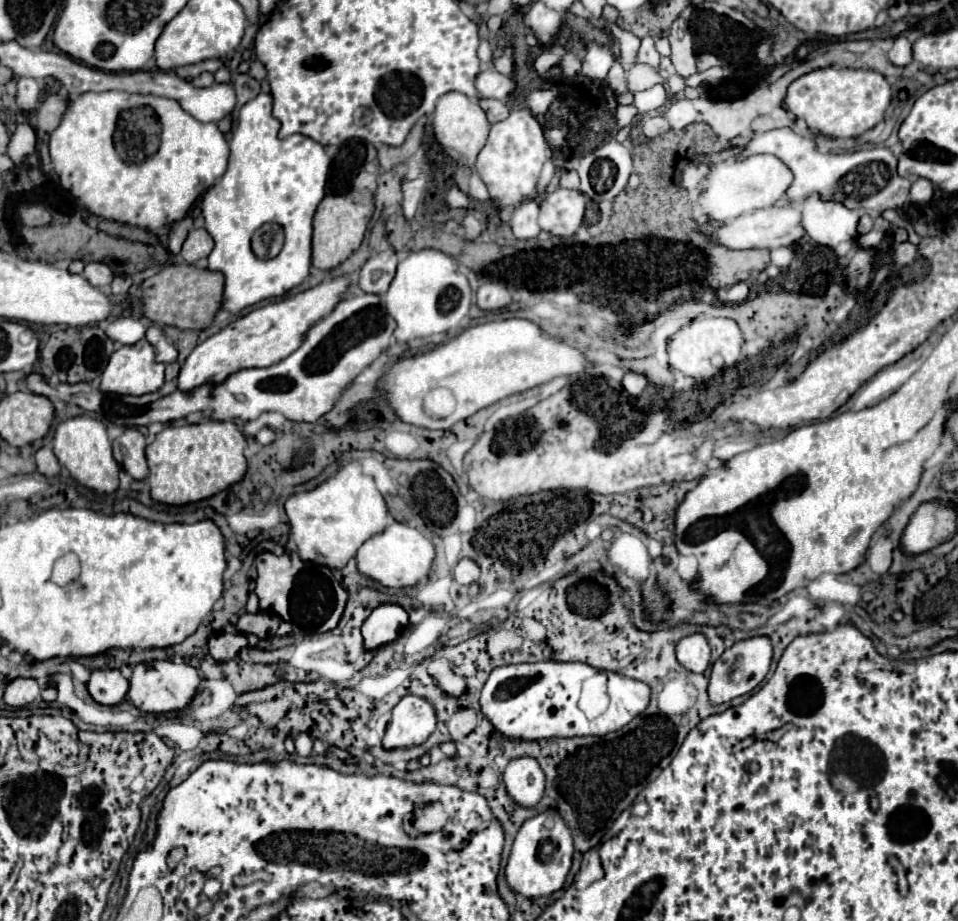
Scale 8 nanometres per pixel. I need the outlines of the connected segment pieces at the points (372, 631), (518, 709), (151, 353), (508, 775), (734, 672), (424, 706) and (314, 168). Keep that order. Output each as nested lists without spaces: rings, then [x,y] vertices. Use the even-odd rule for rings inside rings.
[[[383,603],[371,611],[363,623],[363,639],[367,649],[377,649],[395,641],[409,625],[409,615],[401,605]]]
[[[539,661],[493,669],[479,703],[483,715],[501,735],[533,741],[617,731],[645,711],[649,697],[647,683],[615,671],[599,671],[579,661]]]
[[[141,339],[135,345],[123,345],[121,349],[117,349],[111,355],[101,375],[101,391],[117,393],[117,395],[153,393],[153,391],[159,391],[163,383],[165,383],[165,365],[155,359],[155,349],[147,339]]]
[[[511,759],[503,771],[503,779],[507,785],[507,793],[523,807],[533,807],[543,797],[545,775],[537,759]]]
[[[757,635],[757,637],[749,637],[749,639],[741,639],[741,641],[733,643],[713,663],[711,677],[709,677],[709,689],[707,689],[709,701],[723,703],[723,701],[731,701],[735,697],[741,697],[745,693],[753,691],[769,673],[771,659],[773,659],[773,645],[767,635]]]
[[[405,695],[393,709],[387,733],[383,737],[385,749],[421,745],[435,729],[435,707],[419,695]]]
[[[261,93],[239,111],[239,123],[231,137],[227,173],[201,197],[205,229],[215,241],[209,269],[225,275],[223,309],[233,313],[263,299],[279,297],[301,285],[311,269],[313,215],[325,195],[331,159],[321,143],[305,135],[279,139],[279,121],[271,115],[273,99]],[[263,223],[279,223],[285,229],[285,245],[273,259],[257,259],[251,251],[251,235]]]

